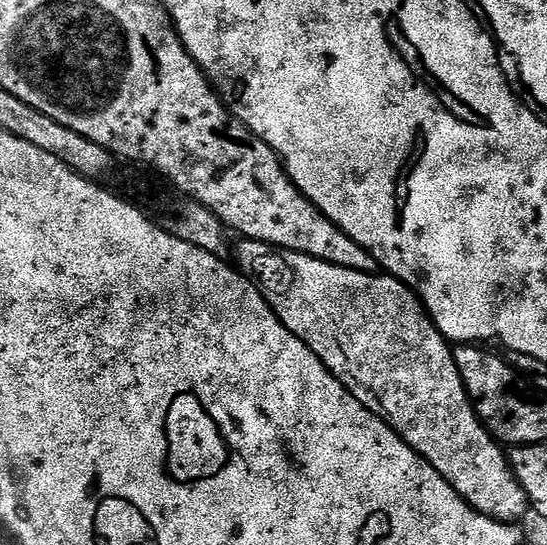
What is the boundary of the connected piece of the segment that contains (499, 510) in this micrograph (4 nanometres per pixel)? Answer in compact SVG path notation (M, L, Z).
M253 239L239 240L238 245L238 261L236 265L245 276L253 279L258 288L262 290L266 296L266 302L272 307L272 311L284 323L284 327L288 327L288 331L292 331L300 338L304 344L316 356L326 364L328 371L337 379L337 381L349 391L354 398L365 407L372 410L377 417L381 417L386 424L392 426L396 432L402 436L404 443L412 446L421 457L427 461L432 467L436 467L436 471L440 471L440 475L444 475L444 479L450 484L459 495L469 502L474 509L494 517L497 521L507 523L521 522L521 517L528 513L528 500L526 491L522 484L518 482L512 467L507 450L496 440L493 433L483 425L482 420L478 417L478 412L474 409L474 404L471 403L469 395L466 393L466 388L462 382L460 371L454 362L453 348L448 344L440 330L435 327L430 319L430 314L422 305L422 301L414 290L409 289L399 277L391 277L385 271L375 271L365 273L364 271L356 271L348 267L340 267L333 265L327 261L321 261L315 257L309 257L303 253L297 253L291 249L281 249L279 245L269 245L266 241L256 241Z

